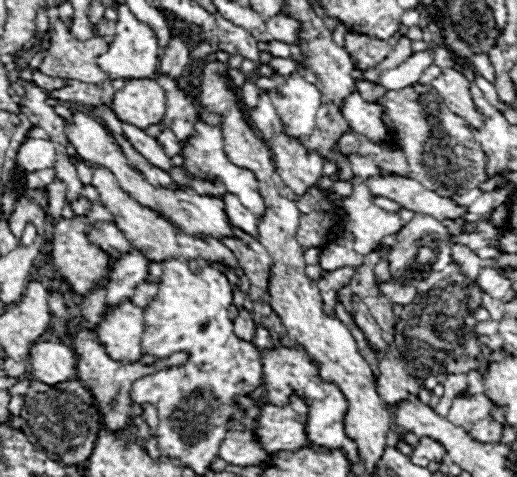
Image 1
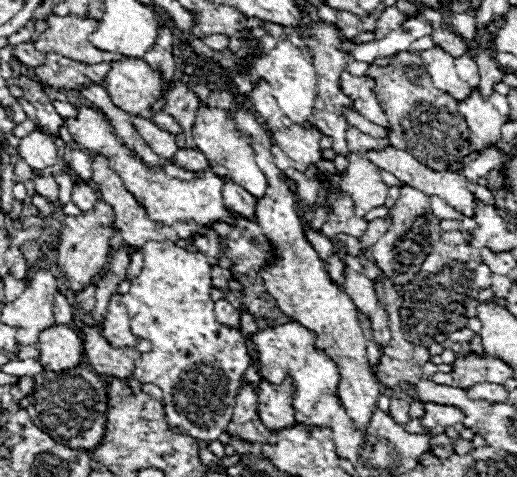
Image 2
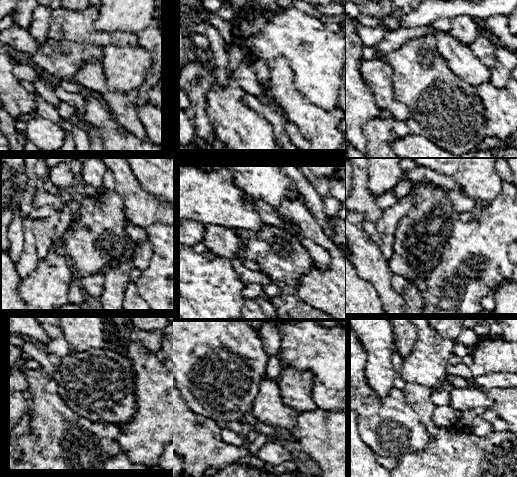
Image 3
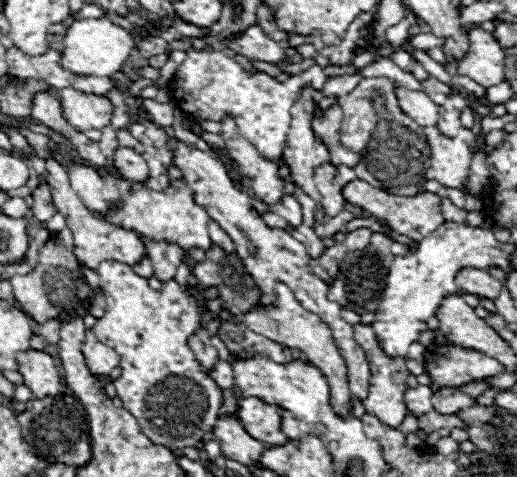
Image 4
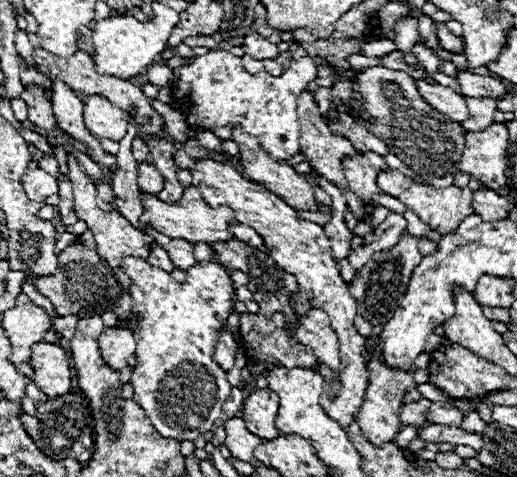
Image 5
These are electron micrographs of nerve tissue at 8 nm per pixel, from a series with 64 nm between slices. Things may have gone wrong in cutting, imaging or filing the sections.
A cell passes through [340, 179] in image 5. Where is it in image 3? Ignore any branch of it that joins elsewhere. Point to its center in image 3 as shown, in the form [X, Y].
[353, 104]

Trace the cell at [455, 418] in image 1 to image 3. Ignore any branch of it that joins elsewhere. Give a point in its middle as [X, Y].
[493, 355]

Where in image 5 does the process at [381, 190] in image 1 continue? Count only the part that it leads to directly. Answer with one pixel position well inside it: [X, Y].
[446, 209]

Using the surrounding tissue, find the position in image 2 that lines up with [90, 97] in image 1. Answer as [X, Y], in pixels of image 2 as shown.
[83, 80]

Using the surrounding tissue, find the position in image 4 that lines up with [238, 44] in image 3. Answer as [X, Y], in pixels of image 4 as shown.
[185, 99]

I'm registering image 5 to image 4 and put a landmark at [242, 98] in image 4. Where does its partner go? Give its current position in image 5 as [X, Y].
[246, 97]

